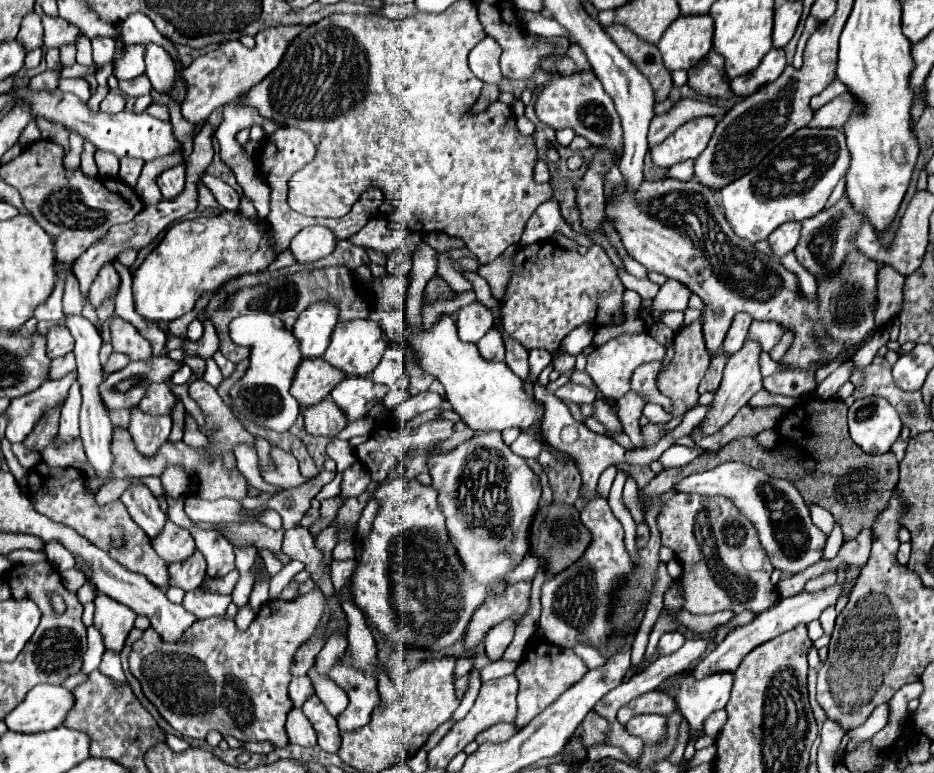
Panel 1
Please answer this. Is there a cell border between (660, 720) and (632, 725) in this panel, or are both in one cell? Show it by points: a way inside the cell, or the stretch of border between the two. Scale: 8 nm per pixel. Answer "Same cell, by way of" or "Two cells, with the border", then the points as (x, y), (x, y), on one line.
Same cell, by way of (646, 726)

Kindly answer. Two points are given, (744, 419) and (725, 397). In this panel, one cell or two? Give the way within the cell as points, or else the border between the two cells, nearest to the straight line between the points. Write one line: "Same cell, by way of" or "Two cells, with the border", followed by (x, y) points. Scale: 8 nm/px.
Two cells, with the border (699, 428), (706, 435), (716, 433), (726, 423), (729, 423), (744, 405), (748, 404)

